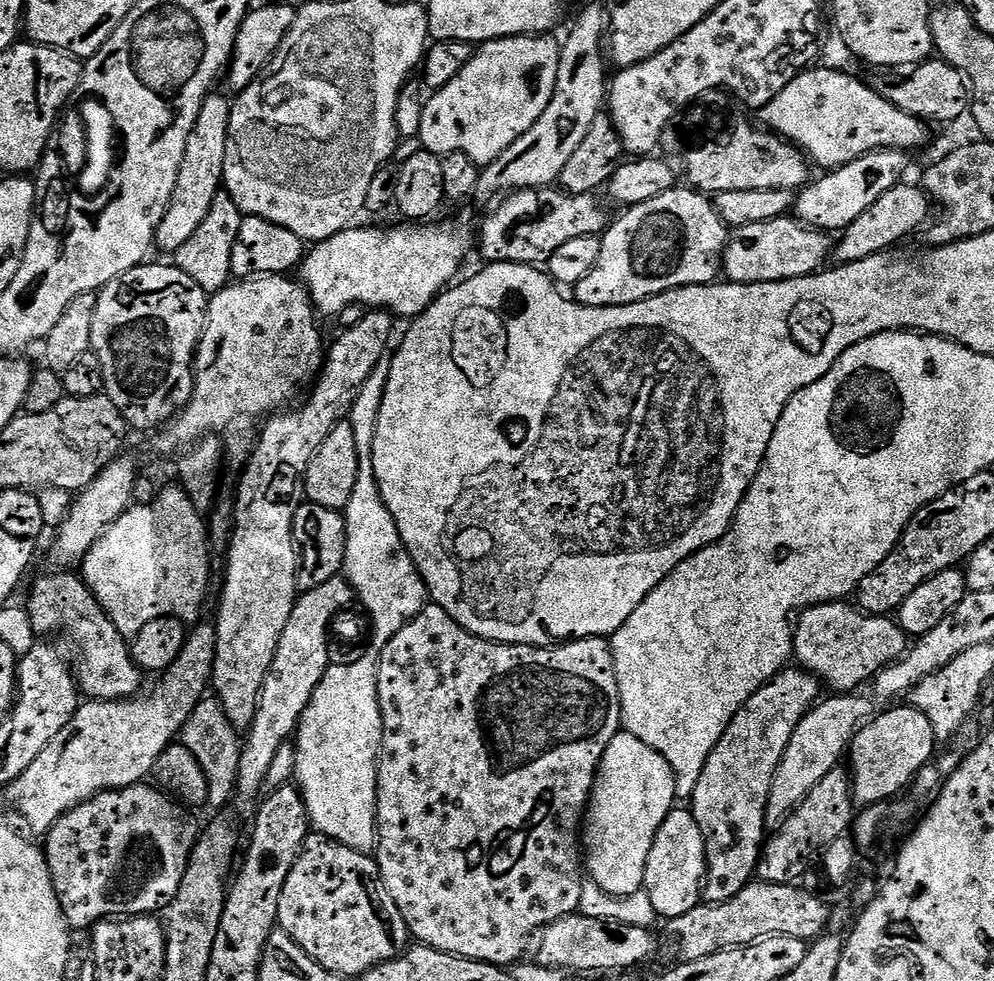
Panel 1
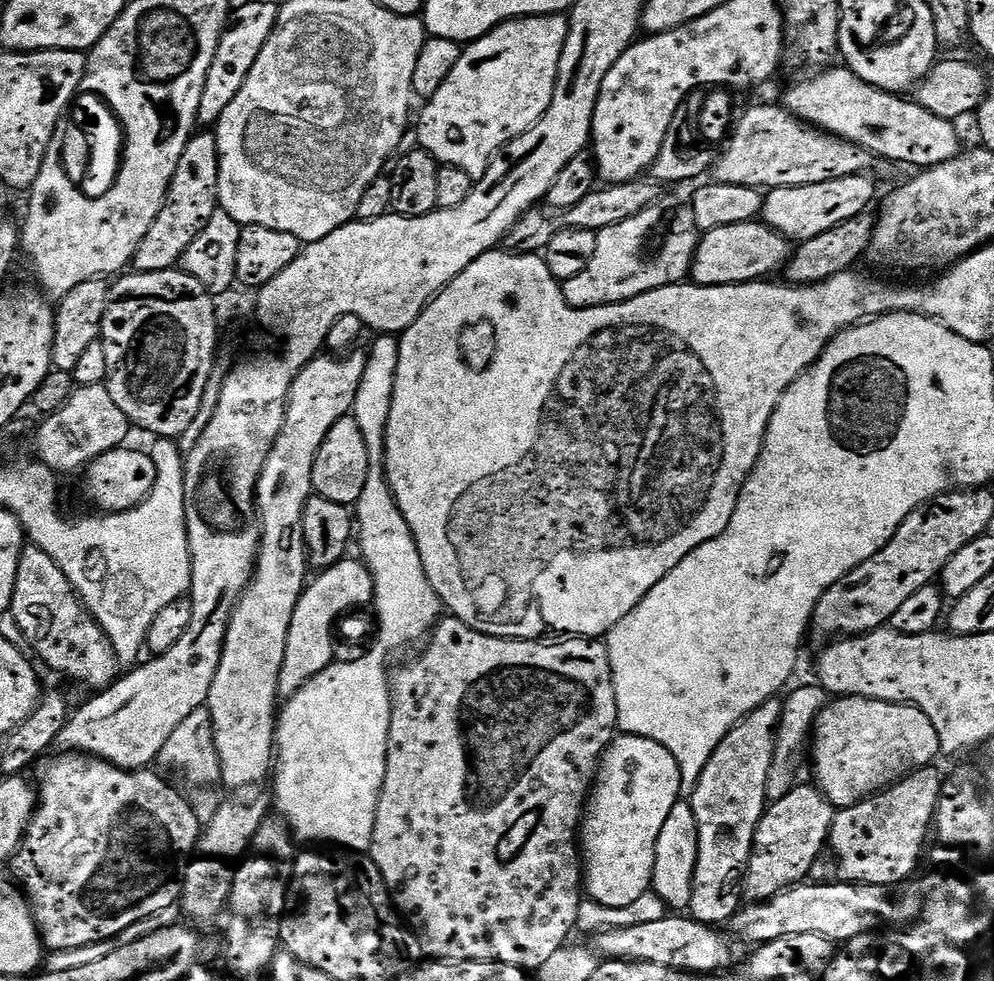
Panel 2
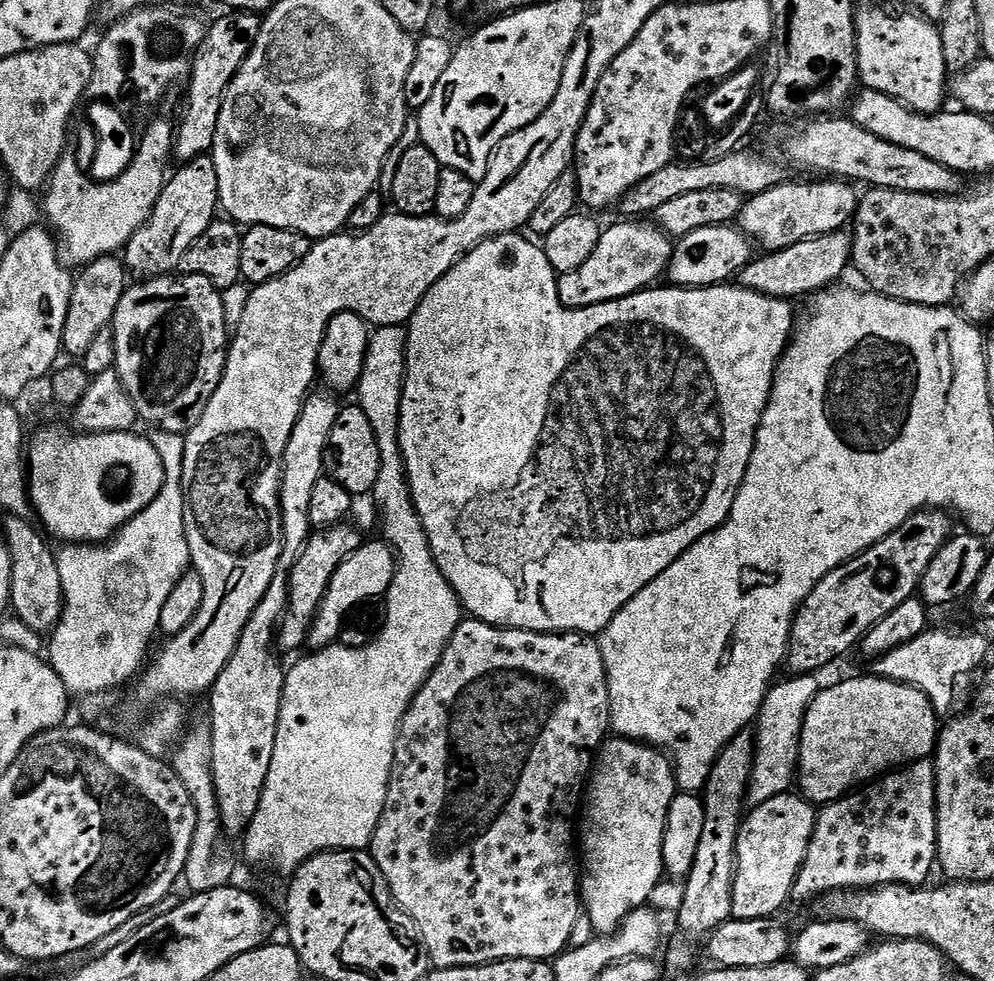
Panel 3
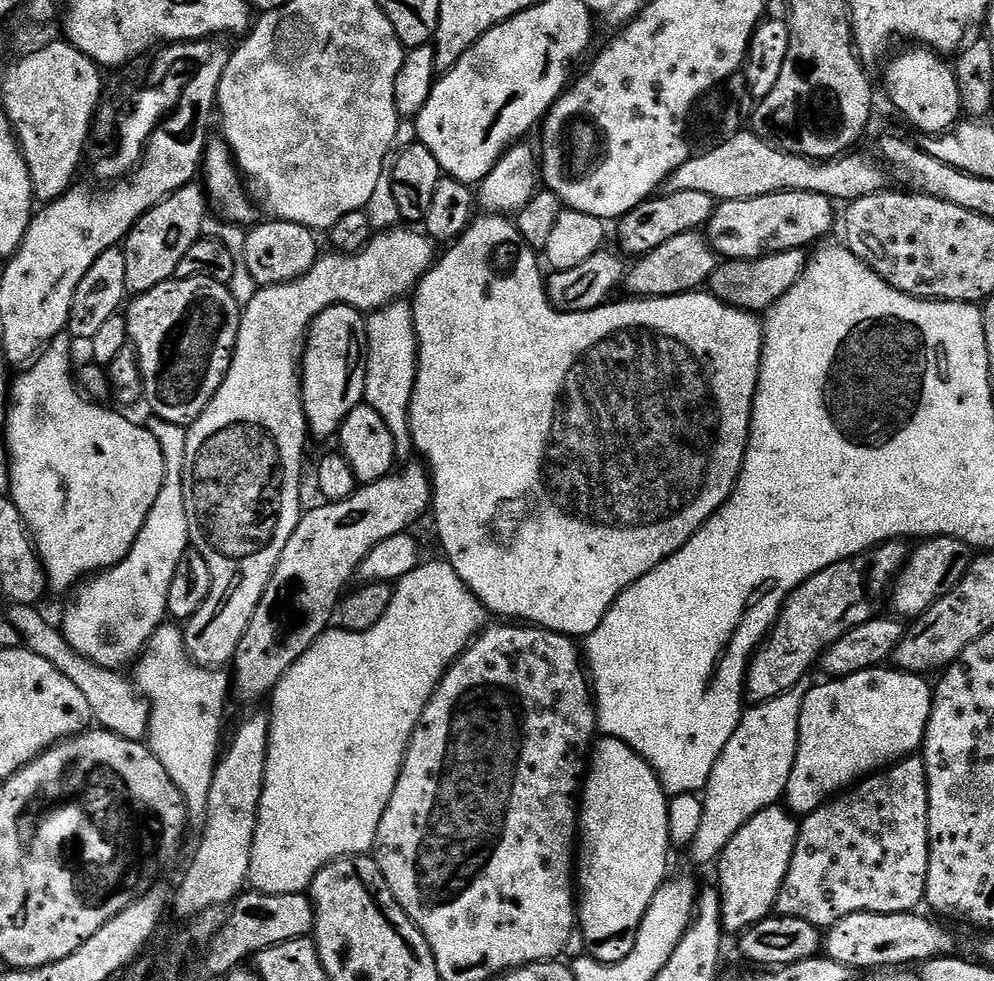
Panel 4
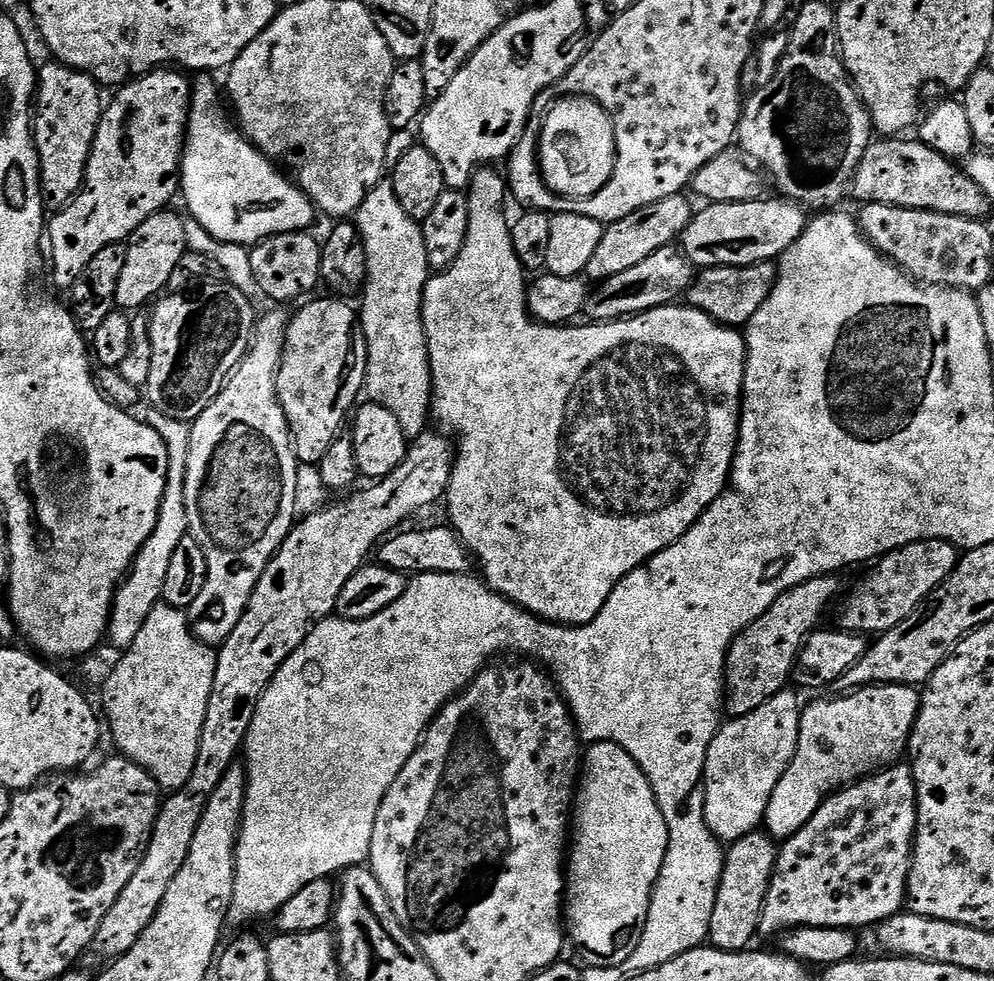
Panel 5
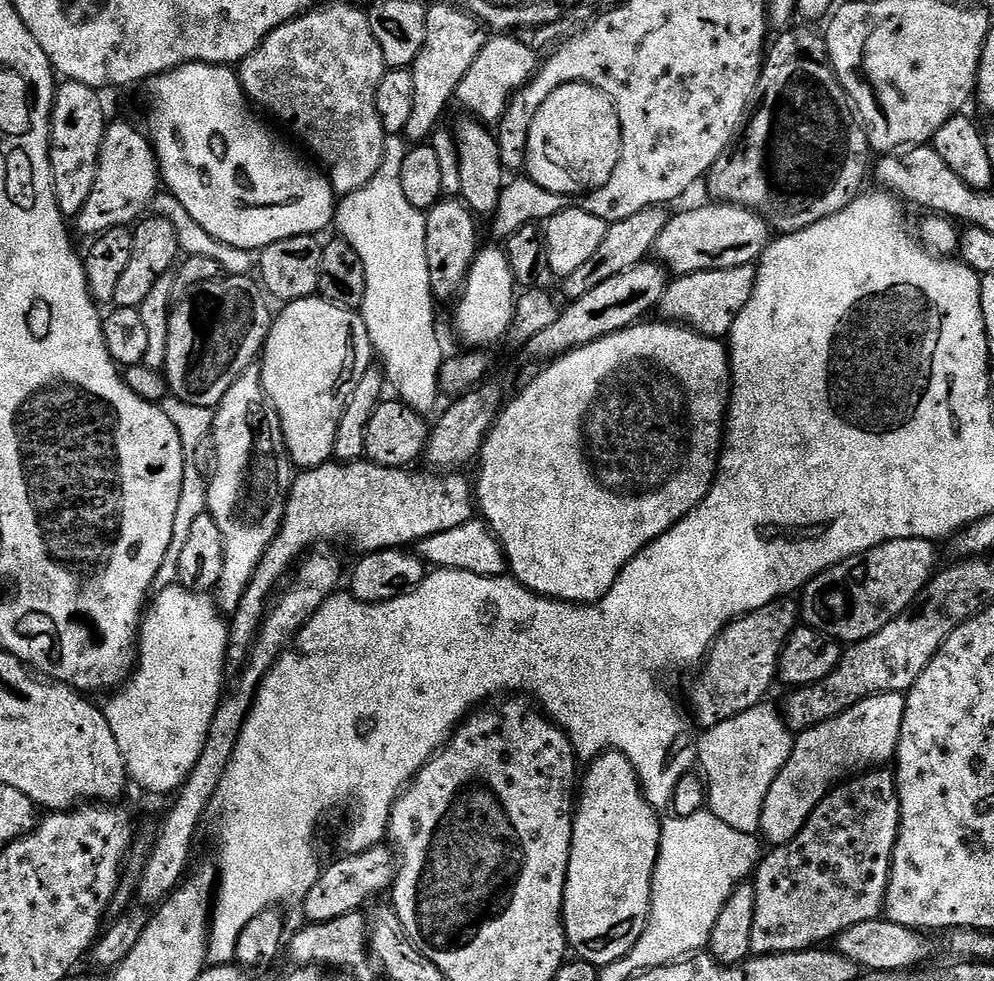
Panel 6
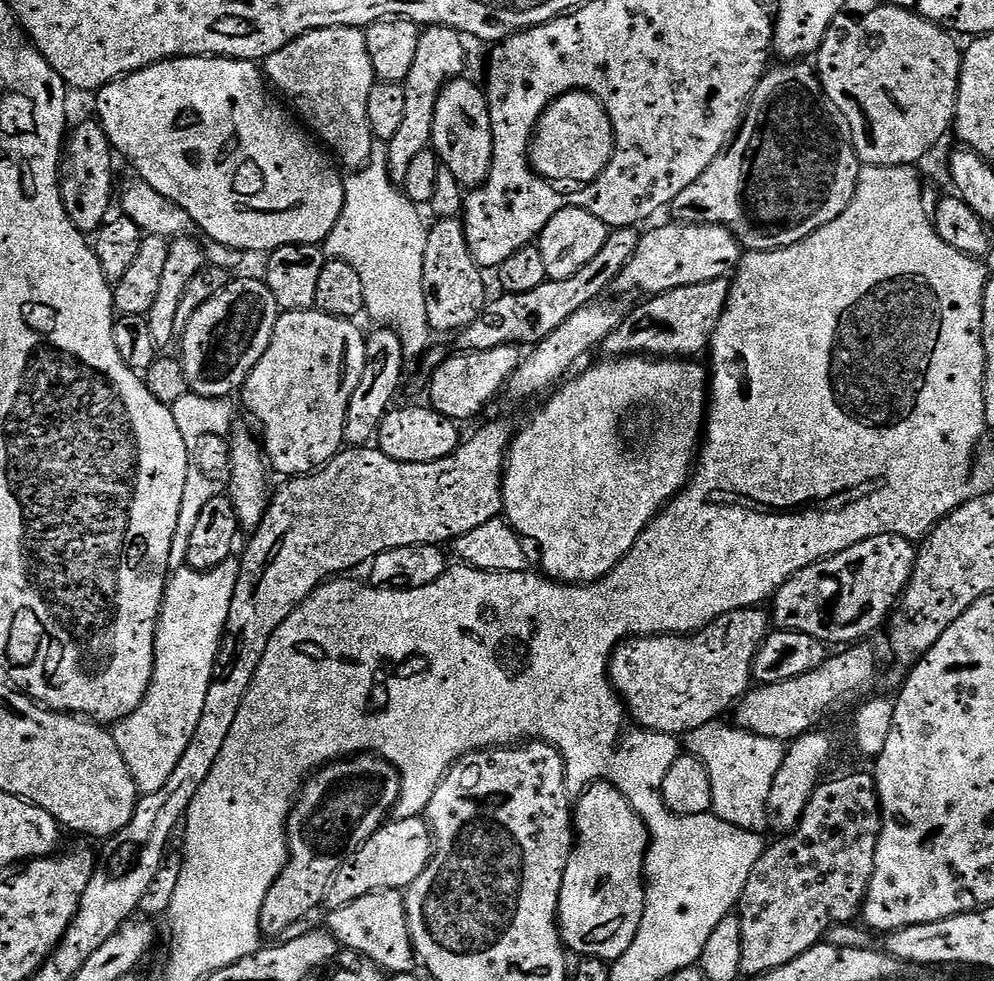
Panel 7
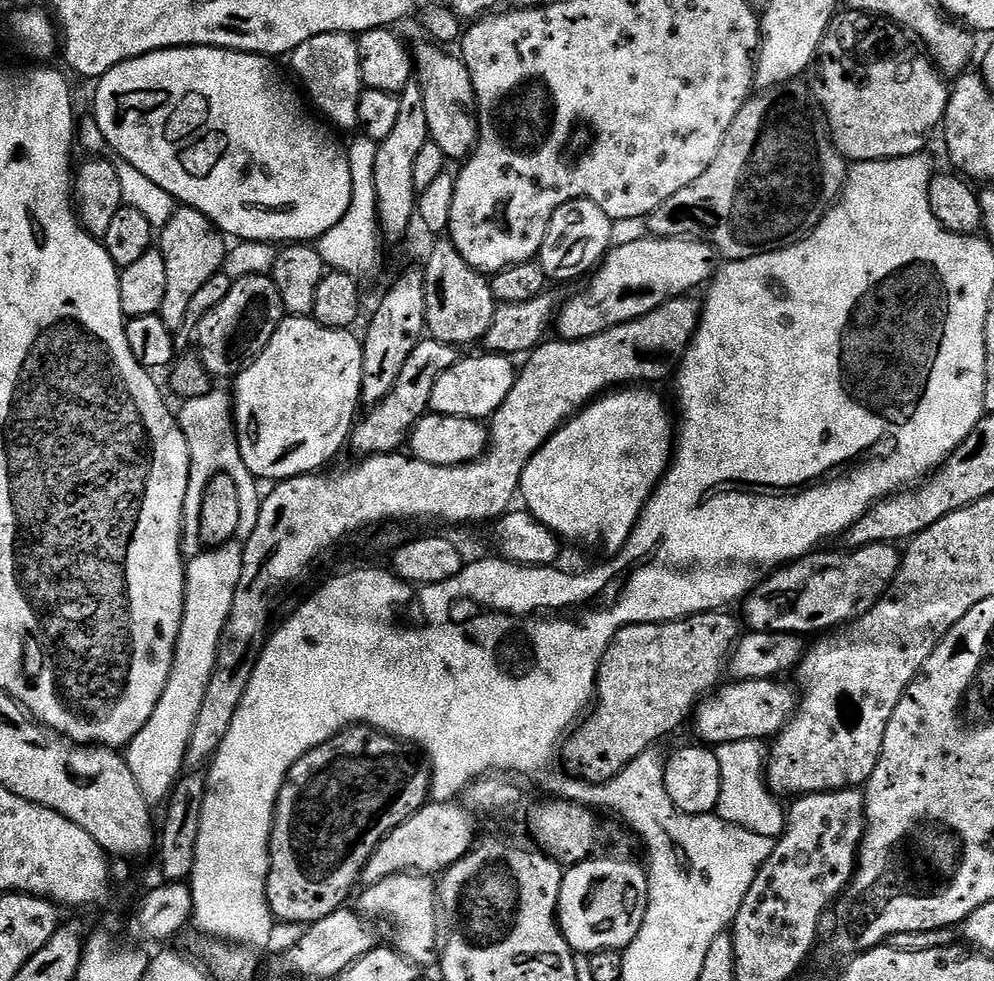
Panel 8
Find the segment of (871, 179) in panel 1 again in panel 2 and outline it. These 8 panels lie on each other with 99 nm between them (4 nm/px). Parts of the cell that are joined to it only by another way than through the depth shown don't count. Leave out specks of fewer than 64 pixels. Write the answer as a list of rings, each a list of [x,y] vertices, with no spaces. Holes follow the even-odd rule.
[[[871,175],[834,178],[834,182],[818,182],[818,186],[773,188],[764,197],[763,223],[783,234],[790,242],[803,242],[850,222],[858,214],[869,211],[876,196],[876,184]]]

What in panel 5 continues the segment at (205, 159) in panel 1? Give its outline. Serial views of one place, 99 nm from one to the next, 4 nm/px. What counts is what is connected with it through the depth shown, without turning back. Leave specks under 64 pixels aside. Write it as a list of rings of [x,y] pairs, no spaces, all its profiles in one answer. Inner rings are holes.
[[[172,211],[155,212],[128,237],[126,266],[122,266],[116,291],[117,309],[133,310],[132,308],[140,308],[143,304],[151,305],[167,289],[170,274],[174,274],[178,262],[182,262],[182,258],[190,250],[185,217]]]

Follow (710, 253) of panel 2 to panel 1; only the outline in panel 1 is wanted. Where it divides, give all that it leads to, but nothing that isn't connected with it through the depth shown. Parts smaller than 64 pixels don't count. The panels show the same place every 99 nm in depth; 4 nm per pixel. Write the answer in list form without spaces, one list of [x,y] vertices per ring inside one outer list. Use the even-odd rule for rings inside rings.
[[[791,215],[779,216],[770,222],[754,222],[754,226],[731,229],[722,272],[733,284],[765,284],[802,278],[821,271],[833,247],[834,240],[829,233],[810,228]]]

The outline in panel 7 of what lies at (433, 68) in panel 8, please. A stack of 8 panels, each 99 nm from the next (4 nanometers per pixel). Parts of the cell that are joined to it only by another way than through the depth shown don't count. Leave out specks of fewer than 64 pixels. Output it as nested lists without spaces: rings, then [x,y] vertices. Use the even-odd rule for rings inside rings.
[[[457,78],[444,87],[442,94],[438,94],[438,106],[434,110],[434,130],[432,131],[431,147],[440,158],[442,167],[450,170],[454,178],[458,178],[460,187],[471,190],[486,182],[490,174],[490,166],[494,158],[494,134],[490,126],[490,110],[488,98],[483,87],[480,88],[469,78]]]

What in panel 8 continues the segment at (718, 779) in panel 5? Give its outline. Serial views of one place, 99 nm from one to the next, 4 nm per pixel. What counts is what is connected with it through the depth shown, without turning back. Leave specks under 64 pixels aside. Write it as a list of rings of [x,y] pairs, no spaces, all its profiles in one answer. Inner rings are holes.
[[[743,740],[742,742],[726,742],[715,745],[721,771],[721,793],[715,815],[734,826],[742,826],[742,830],[779,838],[784,834],[786,808],[768,789],[766,779],[766,748],[761,741]]]

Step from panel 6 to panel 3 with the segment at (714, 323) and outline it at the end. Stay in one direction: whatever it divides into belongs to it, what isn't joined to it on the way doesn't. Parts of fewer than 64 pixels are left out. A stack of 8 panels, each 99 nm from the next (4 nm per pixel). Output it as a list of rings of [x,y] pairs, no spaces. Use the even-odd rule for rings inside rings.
[[[847,231],[831,232],[828,236],[815,236],[789,248],[778,248],[757,255],[738,277],[739,287],[770,298],[795,301],[795,296],[811,297],[833,287],[852,262],[852,237]]]

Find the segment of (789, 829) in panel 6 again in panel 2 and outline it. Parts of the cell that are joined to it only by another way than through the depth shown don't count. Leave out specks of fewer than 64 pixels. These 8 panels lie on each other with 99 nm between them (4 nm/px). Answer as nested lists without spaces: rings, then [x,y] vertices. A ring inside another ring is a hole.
[[[857,696],[833,699],[816,713],[811,748],[814,783],[837,810],[854,806],[919,768],[929,767],[940,756],[938,730],[922,710],[912,704]]]

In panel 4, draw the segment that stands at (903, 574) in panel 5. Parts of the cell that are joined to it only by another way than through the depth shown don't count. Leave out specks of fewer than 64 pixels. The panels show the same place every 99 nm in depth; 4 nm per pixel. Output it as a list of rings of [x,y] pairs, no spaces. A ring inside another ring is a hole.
[[[934,536],[917,544],[920,545],[911,549],[904,569],[900,571],[890,589],[890,608],[891,604],[893,608],[891,611],[900,618],[915,618],[930,610],[930,606],[934,606],[938,598],[950,594],[950,590],[954,590],[954,586],[962,582],[974,559],[973,549],[958,538]]]

